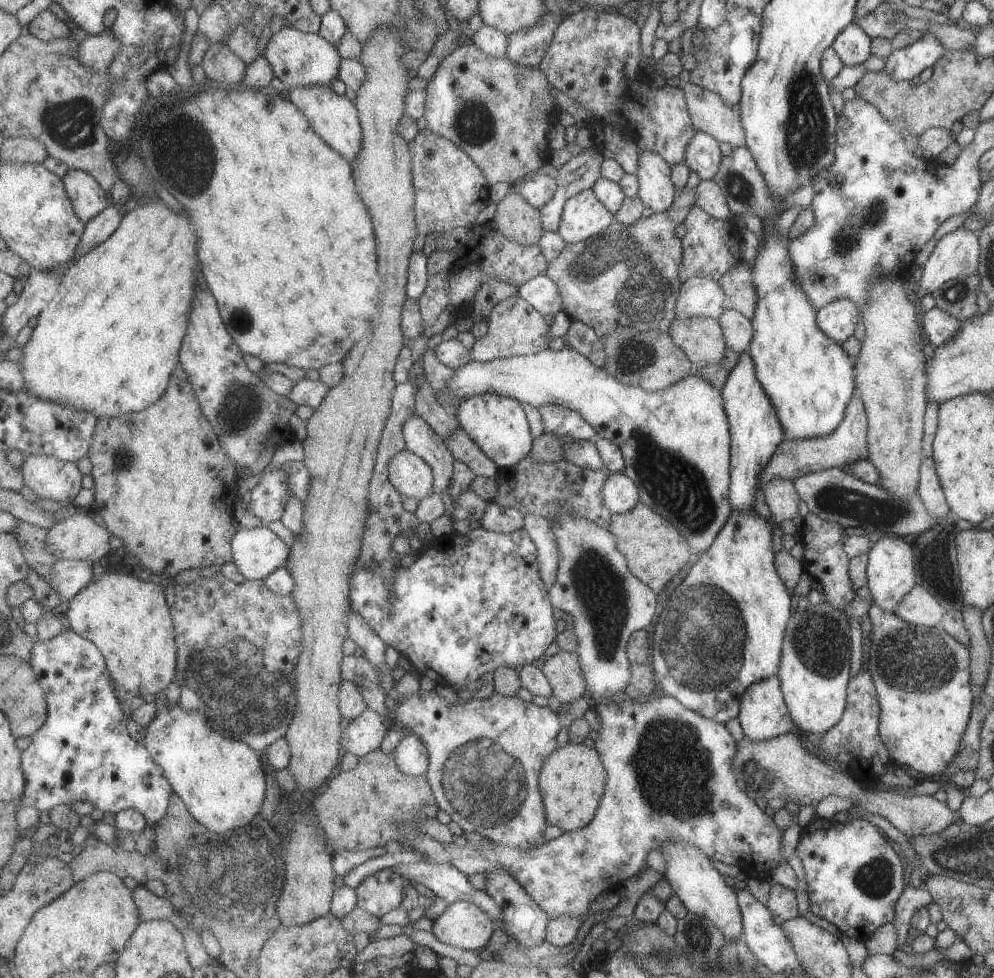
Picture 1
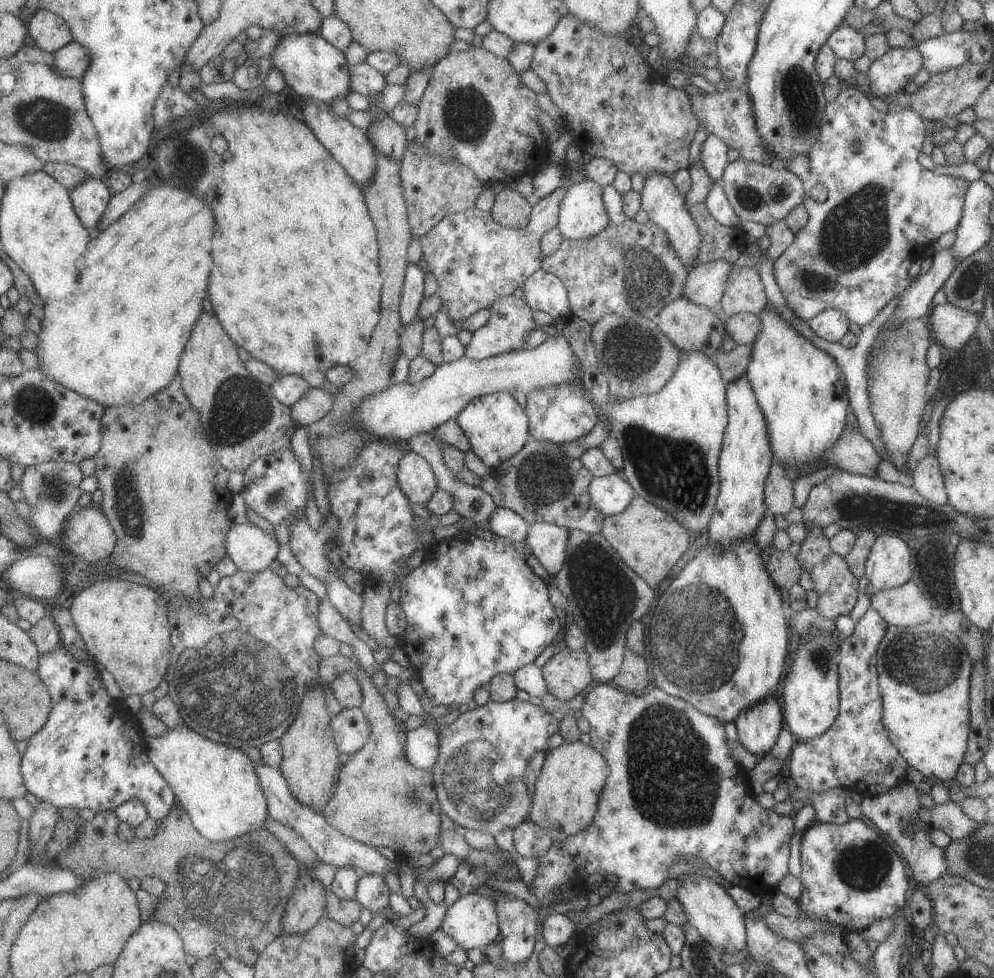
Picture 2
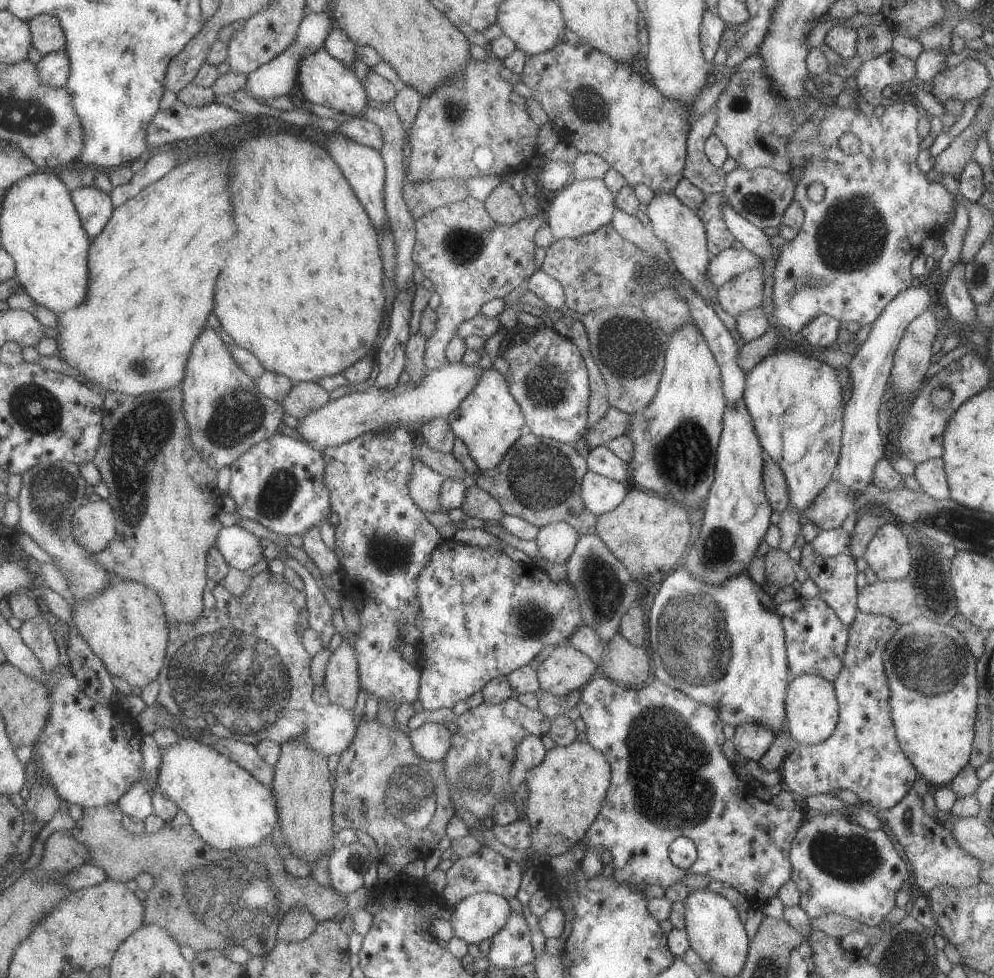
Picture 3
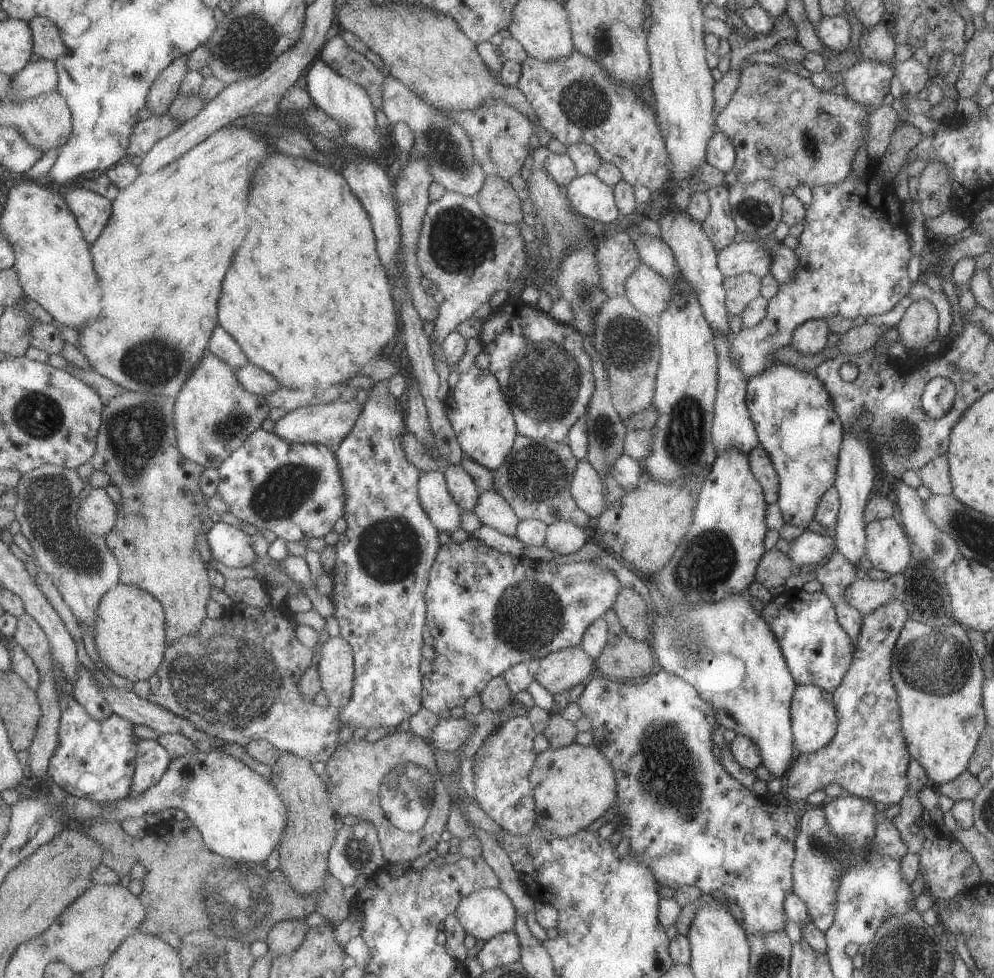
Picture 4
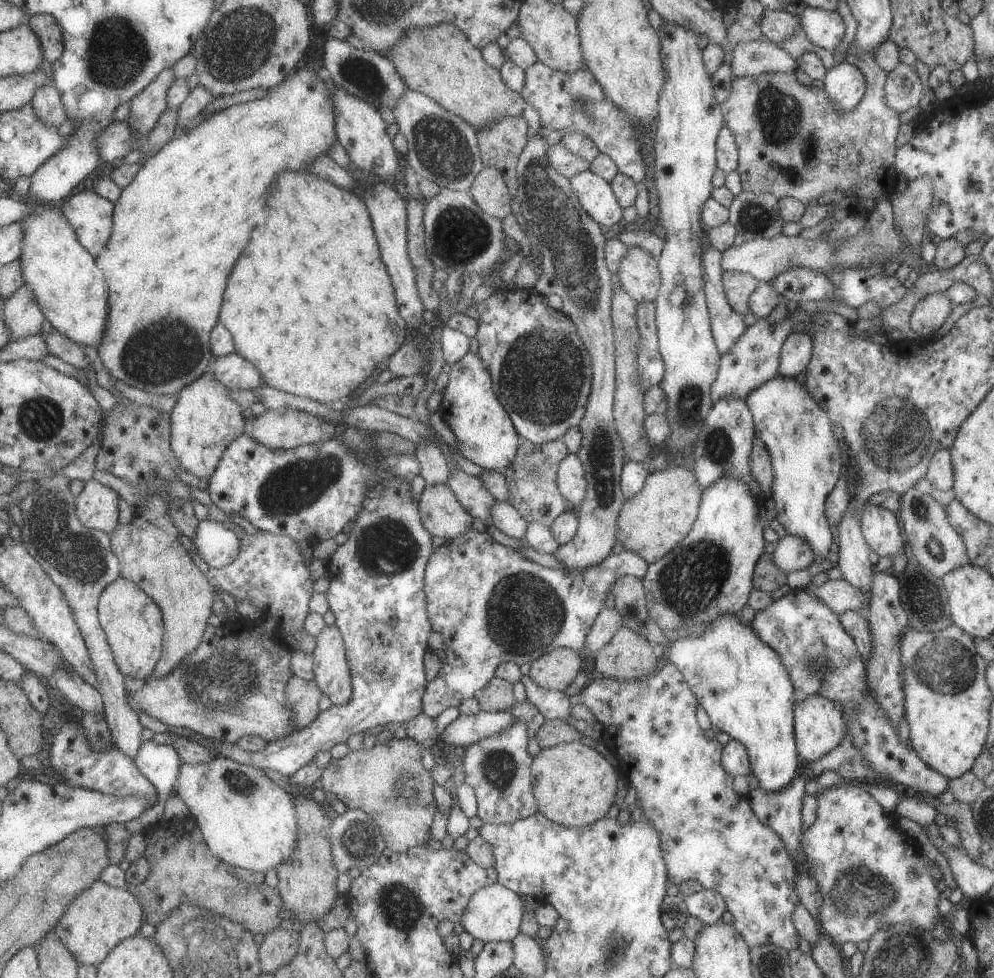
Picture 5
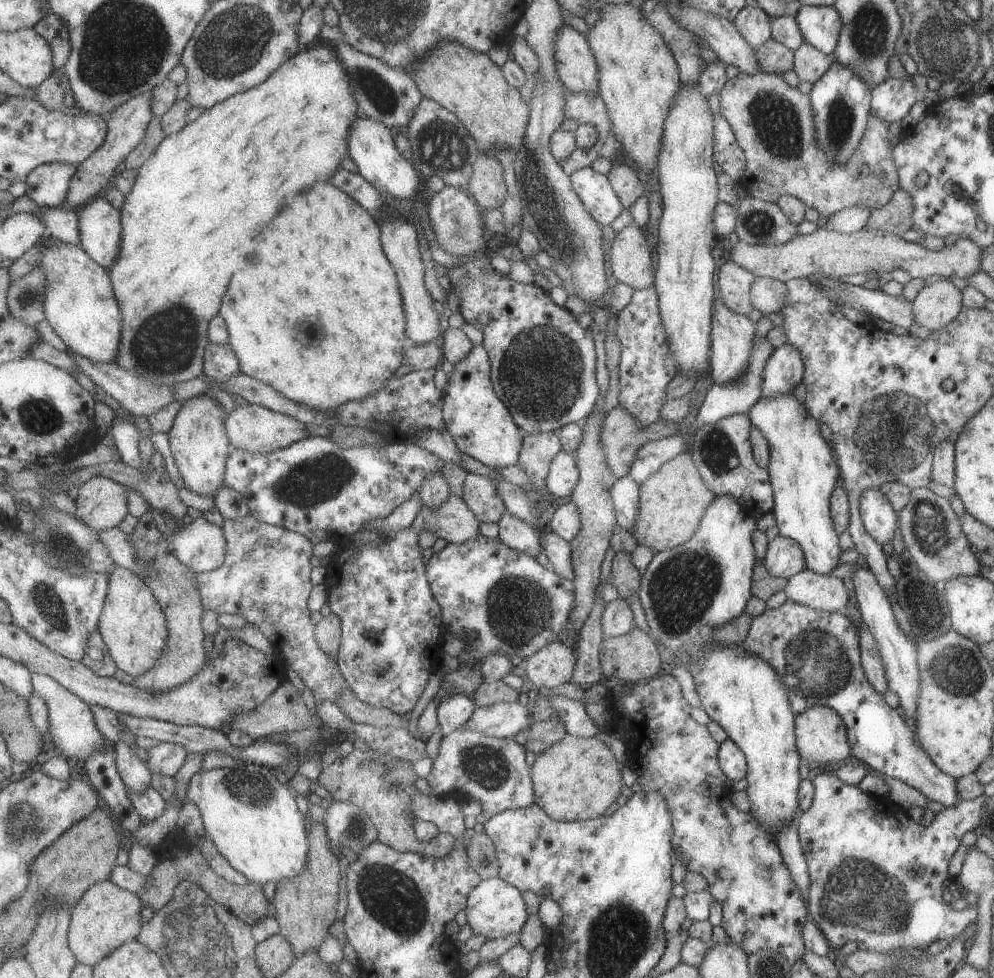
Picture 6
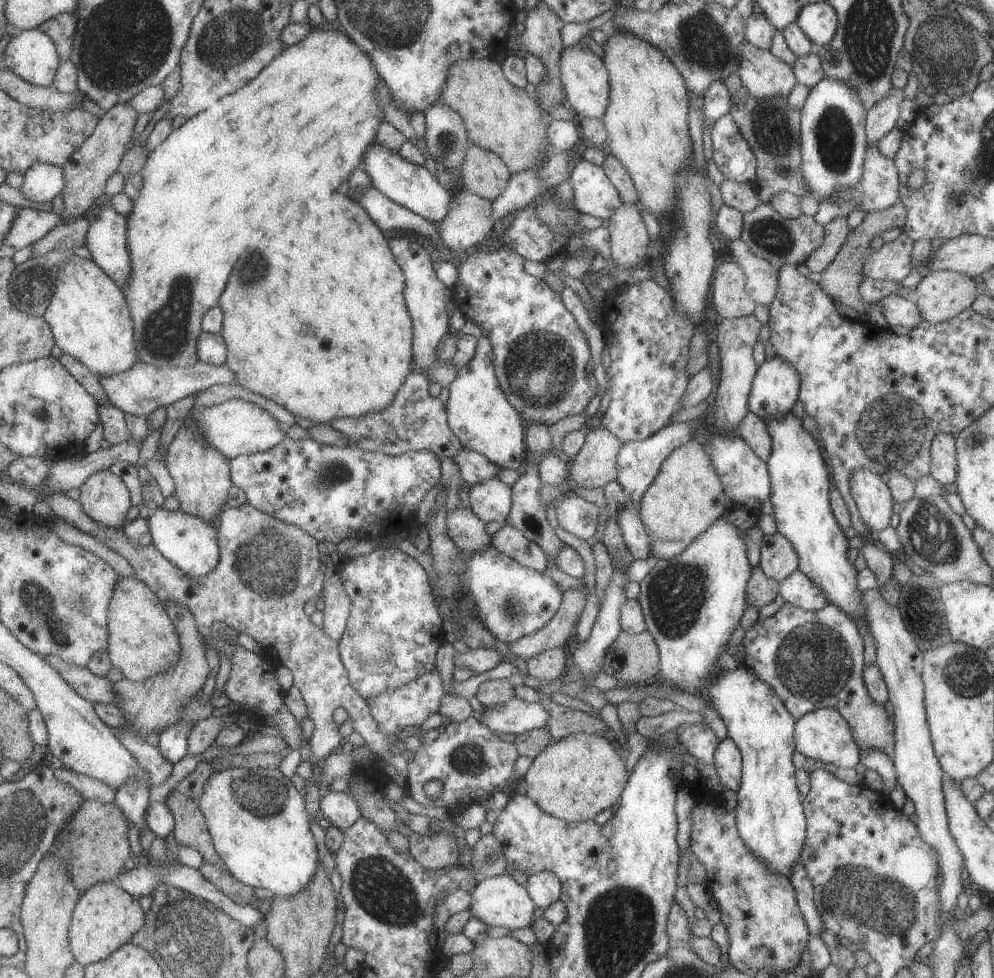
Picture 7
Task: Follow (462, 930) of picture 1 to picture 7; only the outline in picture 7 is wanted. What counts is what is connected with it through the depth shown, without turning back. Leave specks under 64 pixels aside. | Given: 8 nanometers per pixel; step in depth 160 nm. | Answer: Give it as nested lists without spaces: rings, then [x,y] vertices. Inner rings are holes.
[[[503,873],[502,875],[481,878],[476,886],[471,888],[469,894],[470,916],[477,918],[487,927],[503,926],[504,929],[510,931],[515,928],[525,928],[525,926],[532,924],[536,906],[527,894],[525,887],[517,884],[511,875]]]

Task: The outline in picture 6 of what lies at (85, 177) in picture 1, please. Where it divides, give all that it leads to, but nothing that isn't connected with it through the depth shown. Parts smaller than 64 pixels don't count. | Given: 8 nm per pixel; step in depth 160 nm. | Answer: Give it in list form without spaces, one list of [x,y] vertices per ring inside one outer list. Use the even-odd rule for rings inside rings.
[[[105,197],[75,208],[80,216],[81,245],[106,269],[120,256],[122,210]]]

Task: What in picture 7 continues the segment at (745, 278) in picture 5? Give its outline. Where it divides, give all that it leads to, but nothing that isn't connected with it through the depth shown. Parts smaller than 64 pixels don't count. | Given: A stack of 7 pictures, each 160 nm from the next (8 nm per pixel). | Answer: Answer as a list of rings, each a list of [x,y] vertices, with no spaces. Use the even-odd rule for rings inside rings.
[[[722,262],[711,279],[711,304],[722,319],[744,317],[753,312],[755,303],[745,290],[745,275],[736,262]]]

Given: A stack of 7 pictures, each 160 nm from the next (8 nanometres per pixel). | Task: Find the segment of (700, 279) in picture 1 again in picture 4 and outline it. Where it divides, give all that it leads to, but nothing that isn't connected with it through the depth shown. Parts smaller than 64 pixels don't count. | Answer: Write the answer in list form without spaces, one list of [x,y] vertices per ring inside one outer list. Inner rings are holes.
[[[741,241],[723,247],[716,256],[717,268],[724,277],[751,273],[761,278],[770,269],[768,253],[755,242]]]

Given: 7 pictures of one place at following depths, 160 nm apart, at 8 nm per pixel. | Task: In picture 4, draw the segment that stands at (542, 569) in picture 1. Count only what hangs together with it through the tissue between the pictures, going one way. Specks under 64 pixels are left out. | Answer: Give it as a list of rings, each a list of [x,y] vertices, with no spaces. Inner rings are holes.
[[[558,520],[546,525],[544,547],[555,555],[577,552],[585,544],[583,529],[569,521]]]

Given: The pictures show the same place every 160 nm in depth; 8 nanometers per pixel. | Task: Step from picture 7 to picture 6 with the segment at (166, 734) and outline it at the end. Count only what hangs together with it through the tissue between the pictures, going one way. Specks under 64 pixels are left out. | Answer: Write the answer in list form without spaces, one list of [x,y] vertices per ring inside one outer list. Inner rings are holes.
[[[160,743],[148,752],[147,764],[151,772],[164,777],[174,777],[183,768],[189,754],[184,746],[173,743]]]

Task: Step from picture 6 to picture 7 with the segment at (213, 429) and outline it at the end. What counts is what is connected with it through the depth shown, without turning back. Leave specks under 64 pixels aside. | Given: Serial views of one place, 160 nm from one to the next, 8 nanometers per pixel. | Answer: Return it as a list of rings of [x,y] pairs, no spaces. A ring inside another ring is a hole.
[[[197,408],[190,410],[183,425],[177,431],[174,440],[169,446],[165,464],[176,487],[175,497],[179,500],[180,510],[201,517],[204,521],[209,522],[217,516],[219,508],[221,508],[228,499],[230,488],[233,488],[232,461],[228,456],[225,456],[225,453],[222,453],[218,448],[215,448],[206,439],[206,436],[196,419],[197,414]]]

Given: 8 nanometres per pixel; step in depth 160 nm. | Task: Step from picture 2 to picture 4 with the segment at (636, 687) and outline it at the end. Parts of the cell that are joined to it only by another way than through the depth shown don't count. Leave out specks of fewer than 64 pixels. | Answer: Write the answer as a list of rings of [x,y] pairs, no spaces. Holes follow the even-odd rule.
[[[608,608],[602,617],[608,626],[605,646],[594,661],[603,676],[616,681],[642,681],[651,672],[653,650],[646,641],[631,638],[618,623],[618,616]]]

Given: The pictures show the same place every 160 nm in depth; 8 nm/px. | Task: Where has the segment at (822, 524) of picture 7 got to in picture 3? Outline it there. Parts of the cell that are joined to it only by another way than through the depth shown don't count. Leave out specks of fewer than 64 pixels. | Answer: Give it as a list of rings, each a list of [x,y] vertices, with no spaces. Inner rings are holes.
[[[781,347],[780,349],[775,349],[772,353],[769,353],[765,358],[757,361],[753,368],[750,368],[746,373],[744,373],[744,391],[743,400],[746,404],[746,409],[752,418],[753,428],[758,436],[759,444],[764,450],[765,454],[770,457],[771,460],[781,469],[784,474],[784,479],[788,488],[789,495],[789,507],[793,507],[799,515],[804,508],[807,508],[814,496],[833,478],[835,478],[835,468],[838,461],[838,455],[840,454],[840,438],[842,435],[842,414],[843,414],[843,402],[842,397],[842,386],[840,385],[840,380],[838,379],[838,369],[834,369],[830,364],[819,360],[813,355],[808,355],[807,353],[802,353],[797,349],[790,349],[789,347]]]

